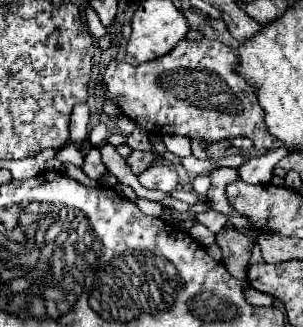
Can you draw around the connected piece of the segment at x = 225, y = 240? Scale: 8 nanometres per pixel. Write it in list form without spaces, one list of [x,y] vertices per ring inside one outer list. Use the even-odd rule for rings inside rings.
[[[226,227],[220,233],[216,233],[216,243],[220,245],[224,253],[224,265],[226,269],[238,277],[246,279],[248,271],[248,261],[250,261],[250,251],[254,247],[254,241],[248,239],[244,233],[240,233],[234,227]]]

